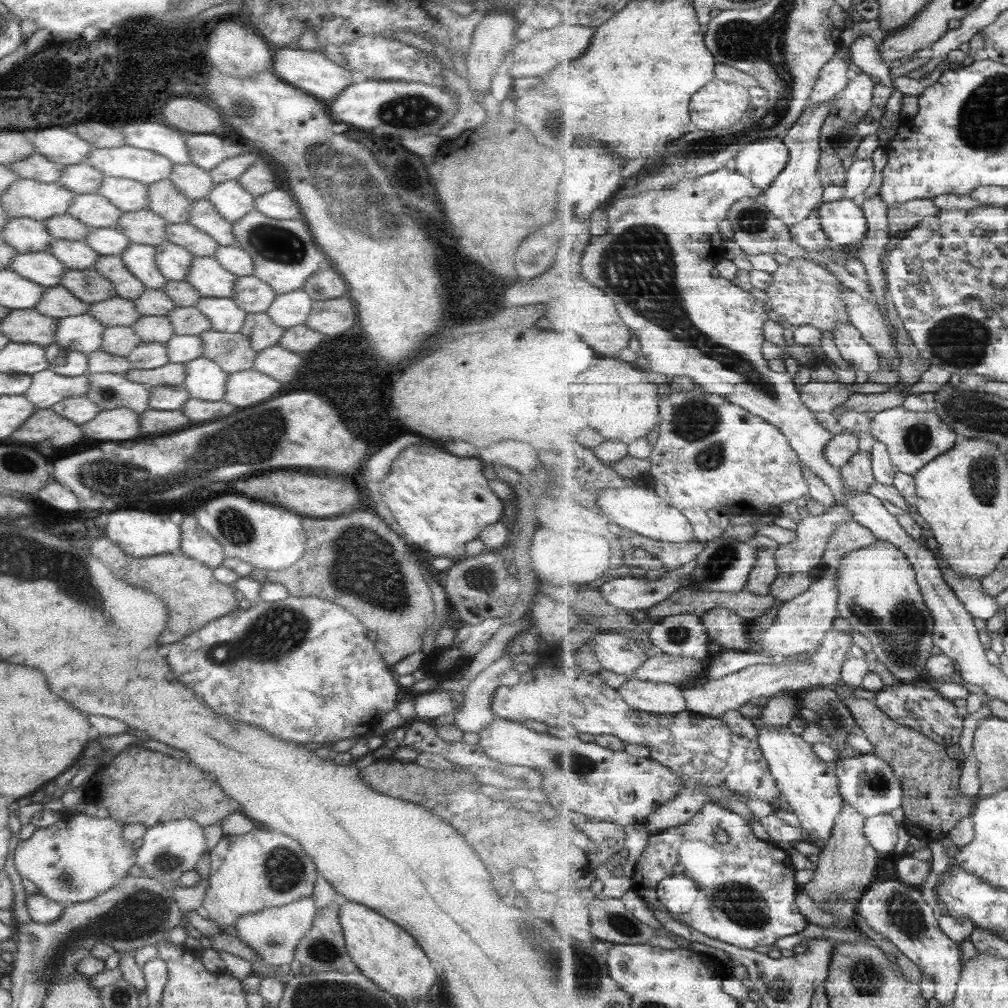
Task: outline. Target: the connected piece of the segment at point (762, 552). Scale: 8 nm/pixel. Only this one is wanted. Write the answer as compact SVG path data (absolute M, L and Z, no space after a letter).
M760 547L758 559L749 575L747 590L755 594L771 595L770 586L779 578L780 572L775 550Z

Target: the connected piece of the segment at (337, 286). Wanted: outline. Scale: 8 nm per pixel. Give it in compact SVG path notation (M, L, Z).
M324 266L307 277L302 290L311 298L311 301L319 302L343 296L345 284L331 267Z

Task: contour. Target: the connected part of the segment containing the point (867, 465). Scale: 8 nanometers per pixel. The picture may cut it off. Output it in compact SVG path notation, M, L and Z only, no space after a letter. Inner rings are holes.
M869 452L854 454L840 469L842 479L848 488L868 492L876 481L872 469L872 456Z

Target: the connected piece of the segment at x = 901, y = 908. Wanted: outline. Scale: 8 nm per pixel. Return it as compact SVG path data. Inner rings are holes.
M875 878L859 899L858 912L875 932L893 942L902 954L917 964L922 974L931 976L936 986L935 998L940 1005L953 1004L965 960L960 944L944 933L938 921L938 914L925 902L921 889L899 879Z

